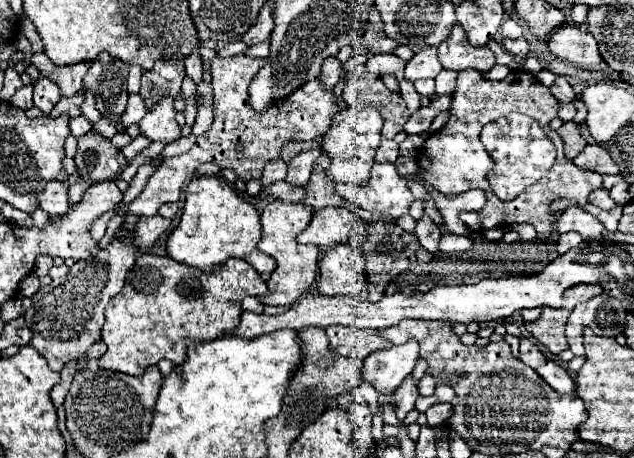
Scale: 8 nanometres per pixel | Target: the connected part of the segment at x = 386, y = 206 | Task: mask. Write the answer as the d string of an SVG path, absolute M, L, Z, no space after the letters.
M375 163L365 187L337 183L335 189L353 205L371 213L389 215L395 223L399 221L399 217L409 213L409 207L413 203L411 189L407 181L397 173L393 163Z

